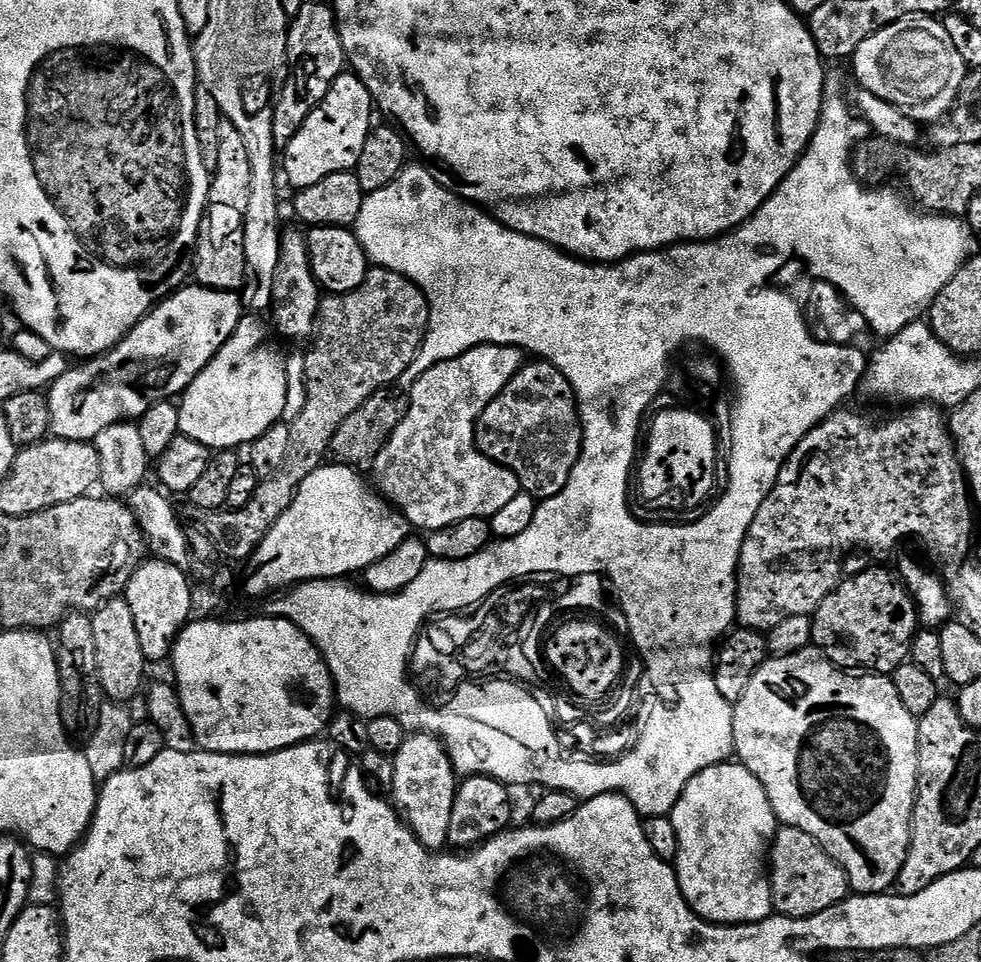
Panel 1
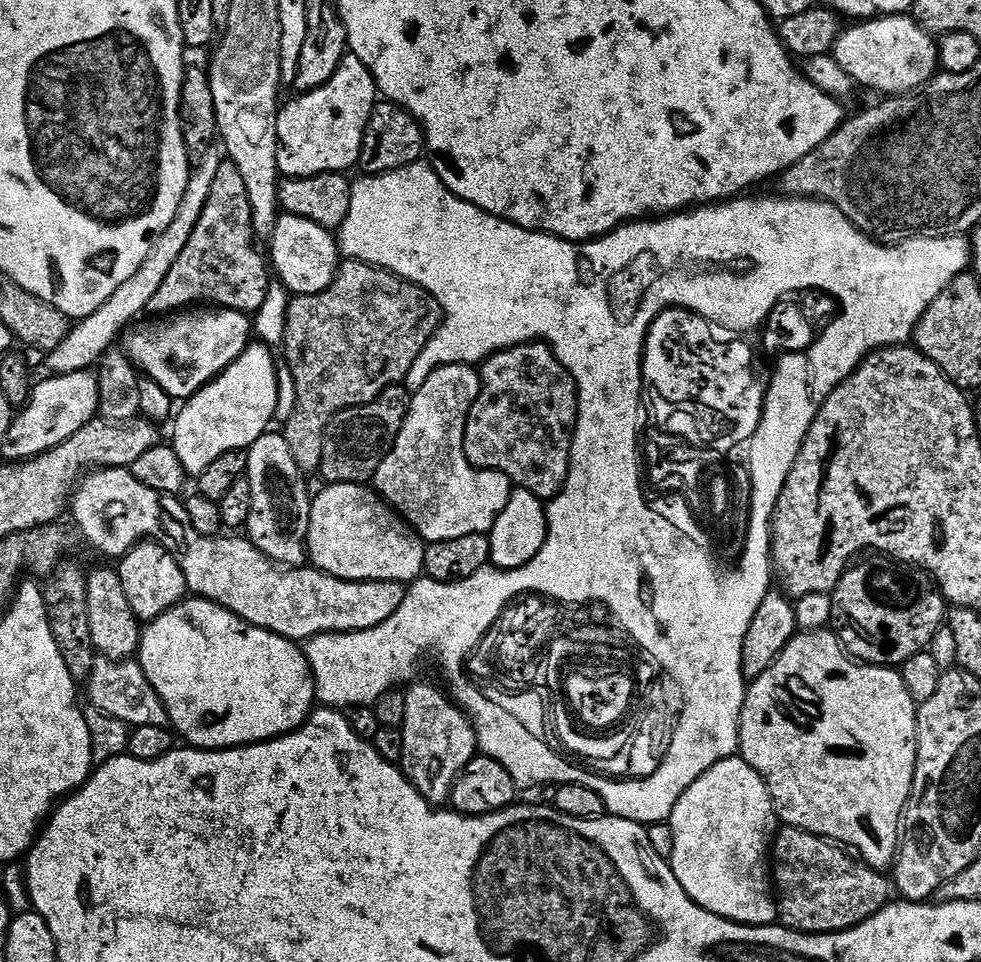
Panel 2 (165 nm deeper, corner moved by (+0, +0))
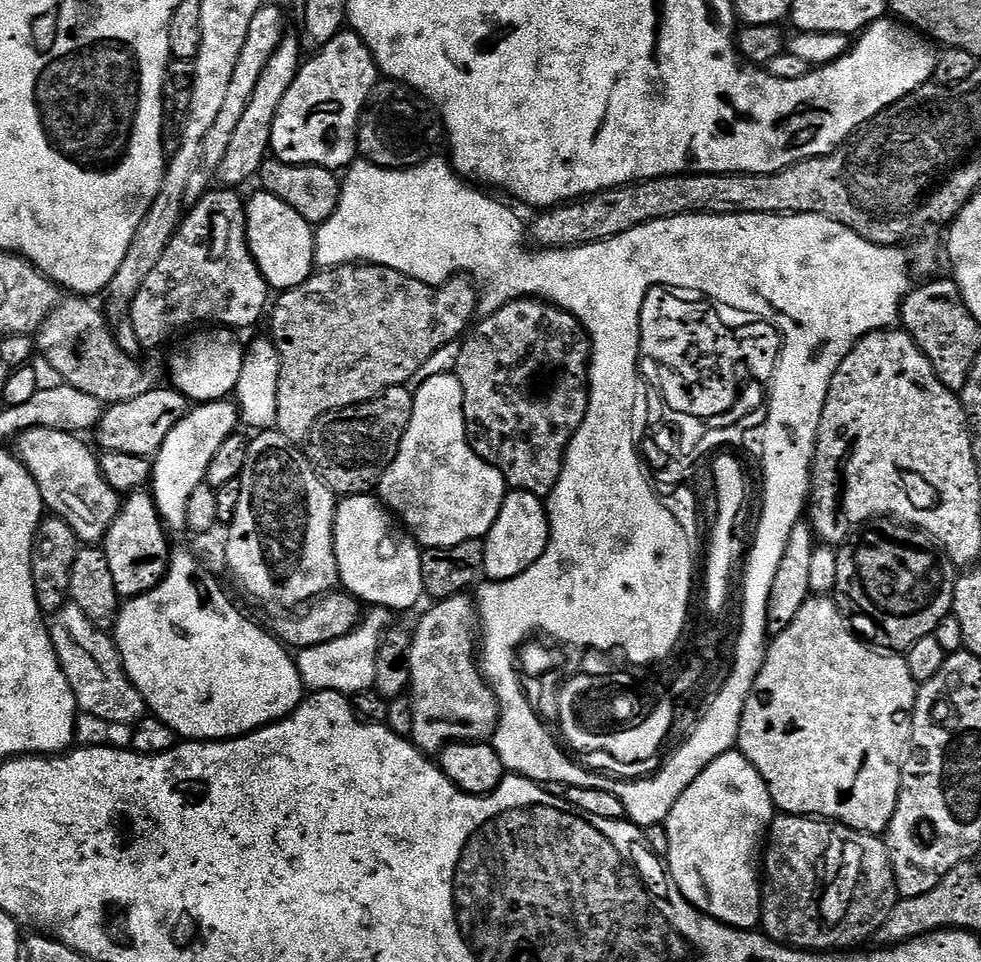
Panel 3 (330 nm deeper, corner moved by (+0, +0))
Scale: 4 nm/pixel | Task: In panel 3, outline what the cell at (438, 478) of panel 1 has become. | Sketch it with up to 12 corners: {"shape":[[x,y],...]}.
{"shape":[[456,375],[412,392],[384,507],[424,548],[485,537],[503,474],[456,444]]}

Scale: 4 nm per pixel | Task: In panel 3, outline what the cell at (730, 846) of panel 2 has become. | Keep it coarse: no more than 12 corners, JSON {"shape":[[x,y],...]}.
{"shape":[[738,750],[662,824],[666,872],[701,914],[760,919],[756,839],[774,805]]}

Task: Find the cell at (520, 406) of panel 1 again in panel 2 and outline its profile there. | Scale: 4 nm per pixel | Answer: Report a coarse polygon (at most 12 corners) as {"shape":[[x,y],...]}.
{"shape":[[543,342],[483,361],[464,457],[564,489],[576,383]]}

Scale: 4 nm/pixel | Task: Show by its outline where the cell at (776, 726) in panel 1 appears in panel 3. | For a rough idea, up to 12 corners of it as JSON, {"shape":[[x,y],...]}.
{"shape":[[808,598],[742,700],[738,751],[790,816],[880,834],[904,657]]}

